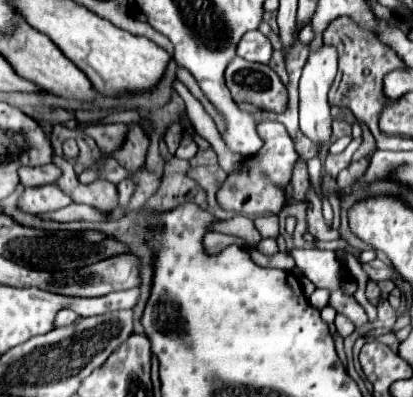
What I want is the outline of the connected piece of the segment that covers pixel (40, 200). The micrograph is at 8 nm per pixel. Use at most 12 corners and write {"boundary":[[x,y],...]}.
{"boundary":[[25,187],[17,201],[23,213],[61,209],[71,203],[59,187]]}

